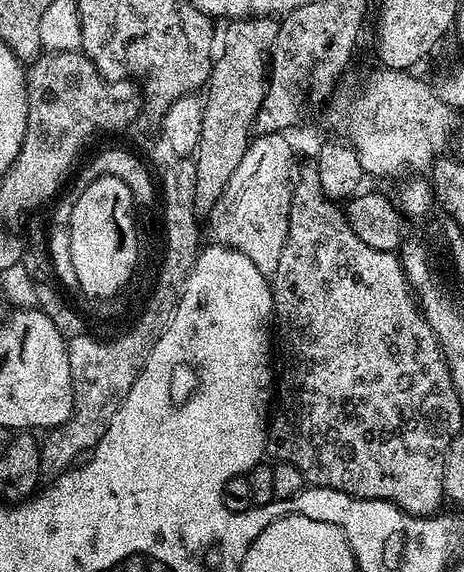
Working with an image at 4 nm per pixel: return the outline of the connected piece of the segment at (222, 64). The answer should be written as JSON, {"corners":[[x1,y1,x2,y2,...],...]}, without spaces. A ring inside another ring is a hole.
{"corners":[[246,16,243,18,236,18,231,21,232,24,224,32,224,49,219,49,218,55,215,57,212,65,212,72,208,75,208,83,206,85,206,93,203,97,204,113,202,114,202,138,198,142,194,159,196,161,196,206,200,210,210,210,220,200,220,195,226,190,226,186,230,182,230,178,234,178,234,170,238,170,238,162,242,162,242,158,246,154,248,145,254,136,254,125,256,123,256,115,264,101,264,93,268,91,268,82,270,79,270,57,272,54,272,43,276,41,276,35,280,29,279,23,270,16]]}

